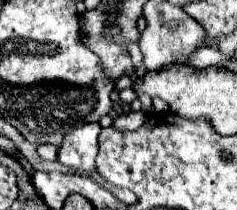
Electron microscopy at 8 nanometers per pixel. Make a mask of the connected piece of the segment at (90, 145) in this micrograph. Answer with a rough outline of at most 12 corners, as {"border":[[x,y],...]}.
{"border":[[99,122],[71,130],[57,160],[93,172],[99,150]]}

